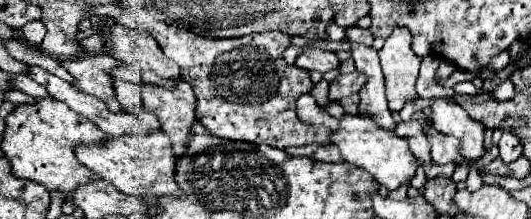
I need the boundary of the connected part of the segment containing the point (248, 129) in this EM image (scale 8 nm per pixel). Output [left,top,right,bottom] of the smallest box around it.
[149,19,341,161]

